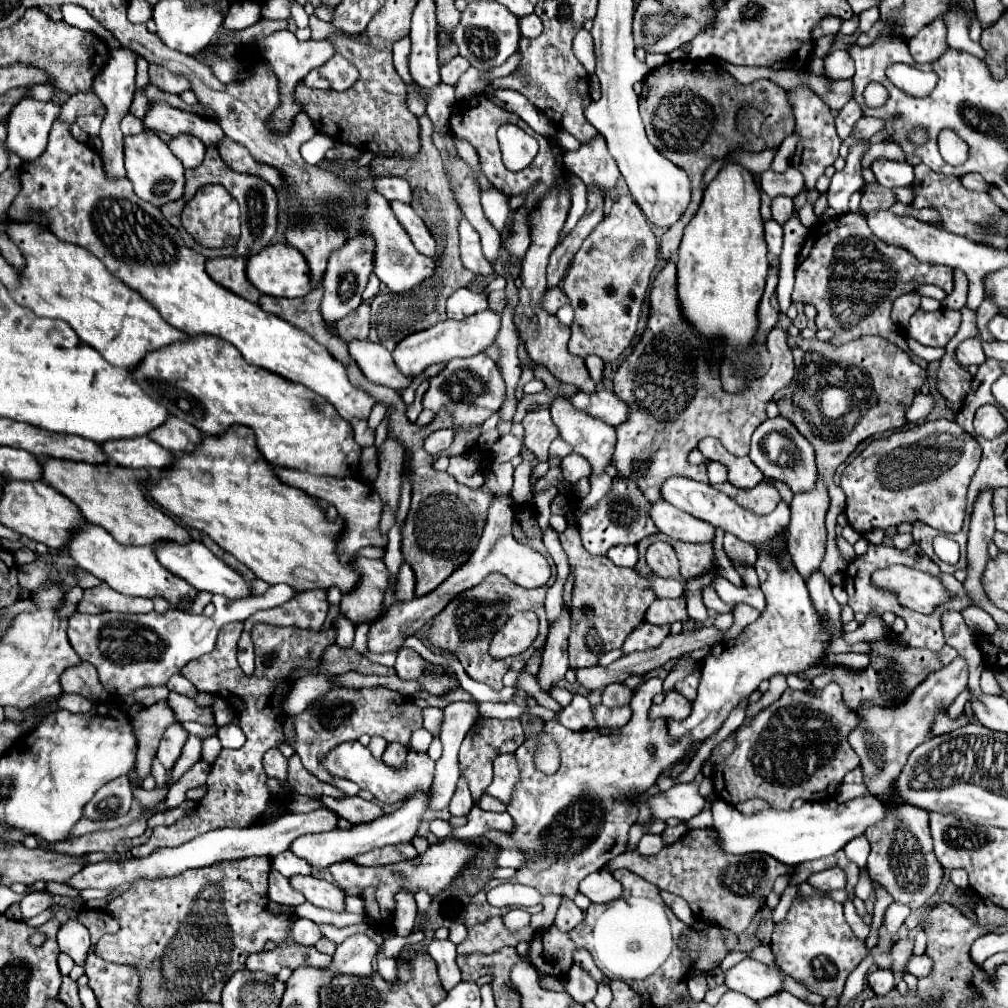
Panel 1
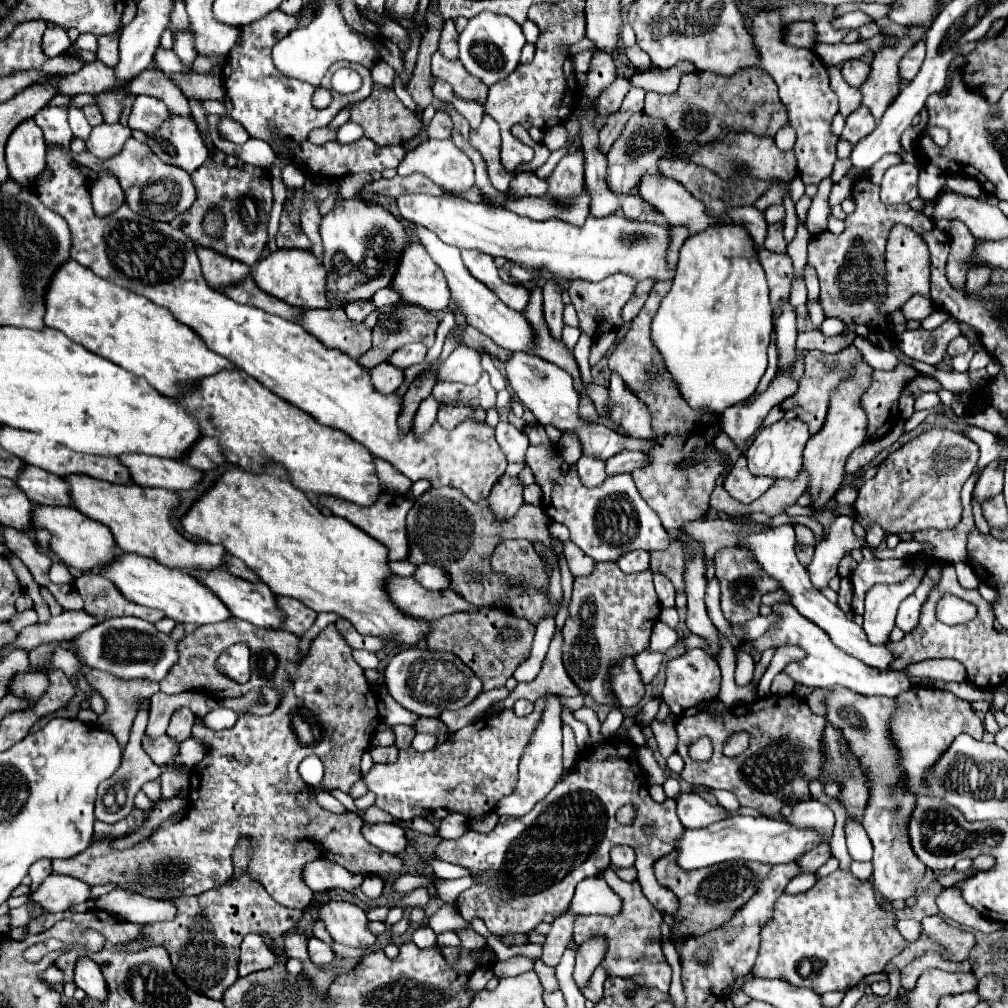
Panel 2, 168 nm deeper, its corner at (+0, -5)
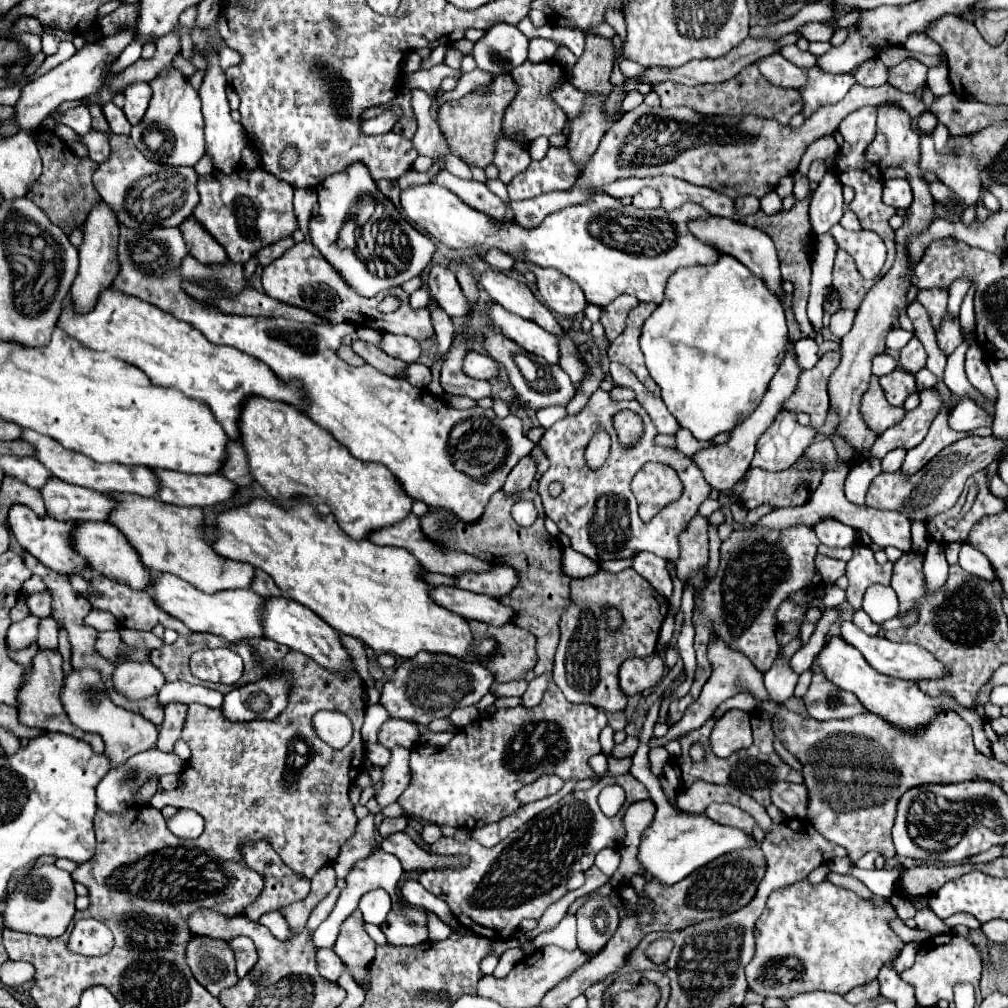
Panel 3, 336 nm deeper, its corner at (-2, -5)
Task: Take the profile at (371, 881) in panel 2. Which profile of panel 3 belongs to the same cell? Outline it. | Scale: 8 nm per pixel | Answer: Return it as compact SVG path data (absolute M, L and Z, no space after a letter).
M383 888L369 890L359 900L359 910L363 912L365 922L371 922L371 924L379 926L379 924L383 924L387 912L391 910L391 898Z

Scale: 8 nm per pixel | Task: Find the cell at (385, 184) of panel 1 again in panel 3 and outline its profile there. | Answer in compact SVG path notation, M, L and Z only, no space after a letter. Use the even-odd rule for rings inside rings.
M421 184L401 192L401 206L411 222L423 228L449 248L475 250L483 258L491 248L497 248L511 258L523 258L541 268L555 268L575 280L589 304L607 306L621 294L633 294L641 302L659 304L665 294L669 276L681 266L713 264L719 252L701 244L689 230L687 220L707 218L707 210L697 204L683 204L673 212L661 208L639 210L623 206L617 198L595 192L595 198L581 206L569 206L549 214L539 226L523 228L517 220L495 220L475 208L469 208L457 196L451 196L437 184ZM599 222L599 236L593 236L589 226Z

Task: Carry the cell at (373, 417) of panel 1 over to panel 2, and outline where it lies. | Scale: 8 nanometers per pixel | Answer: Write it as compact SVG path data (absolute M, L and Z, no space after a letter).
M383 360L371 370L371 378L373 378L375 388L385 394L385 392L397 390L403 384L403 370L393 366L389 360Z

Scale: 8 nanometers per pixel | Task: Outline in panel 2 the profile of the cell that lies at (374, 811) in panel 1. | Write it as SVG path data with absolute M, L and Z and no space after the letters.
M363 824L363 836L389 854L401 854L407 844L403 828L397 824Z

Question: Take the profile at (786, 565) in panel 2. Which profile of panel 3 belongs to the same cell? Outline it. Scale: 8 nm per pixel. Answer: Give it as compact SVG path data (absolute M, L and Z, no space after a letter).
M843 622L841 624L841 638L849 644L853 644L863 658L873 666L877 672L893 676L893 678L905 678L905 680L921 680L921 678L941 678L945 674L943 664L939 664L927 650L915 646L915 644L899 644L891 642L881 636L869 636L861 632L853 622Z

